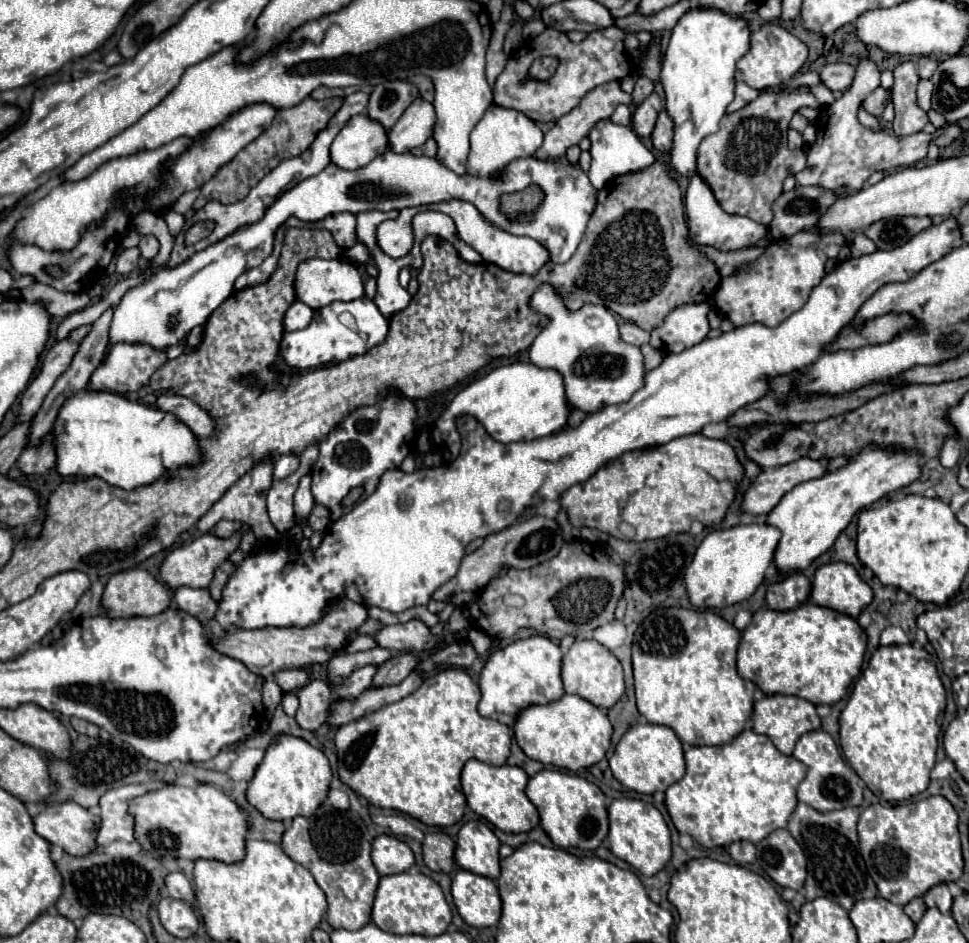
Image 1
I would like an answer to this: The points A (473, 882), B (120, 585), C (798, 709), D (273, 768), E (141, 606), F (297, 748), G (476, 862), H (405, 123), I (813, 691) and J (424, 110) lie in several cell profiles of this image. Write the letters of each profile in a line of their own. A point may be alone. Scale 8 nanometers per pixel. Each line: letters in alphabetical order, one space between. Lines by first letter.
A
B E
C
D F
G
H J
I

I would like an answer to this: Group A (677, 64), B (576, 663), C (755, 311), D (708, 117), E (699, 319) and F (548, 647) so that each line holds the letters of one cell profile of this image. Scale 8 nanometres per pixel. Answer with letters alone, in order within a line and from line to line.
A D
B
C
E
F

